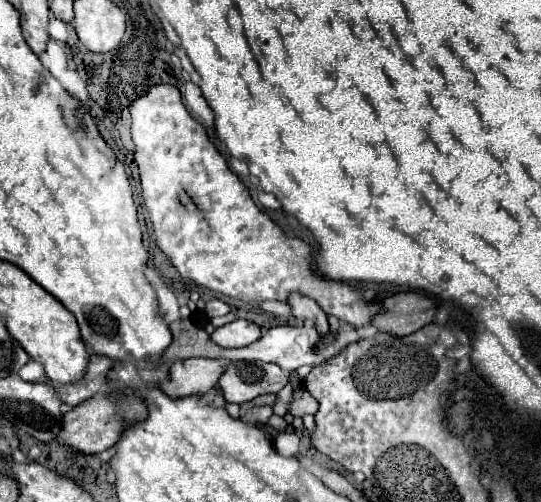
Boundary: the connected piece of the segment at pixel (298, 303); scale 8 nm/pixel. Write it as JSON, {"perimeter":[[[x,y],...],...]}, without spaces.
{"perimeter":[[[291,293],[289,299],[287,299],[287,303],[291,307],[291,315],[293,317],[311,319],[315,323],[315,327],[317,327],[319,333],[327,333],[329,331],[329,323],[327,323],[325,311],[311,297],[305,297],[301,293]]]}

